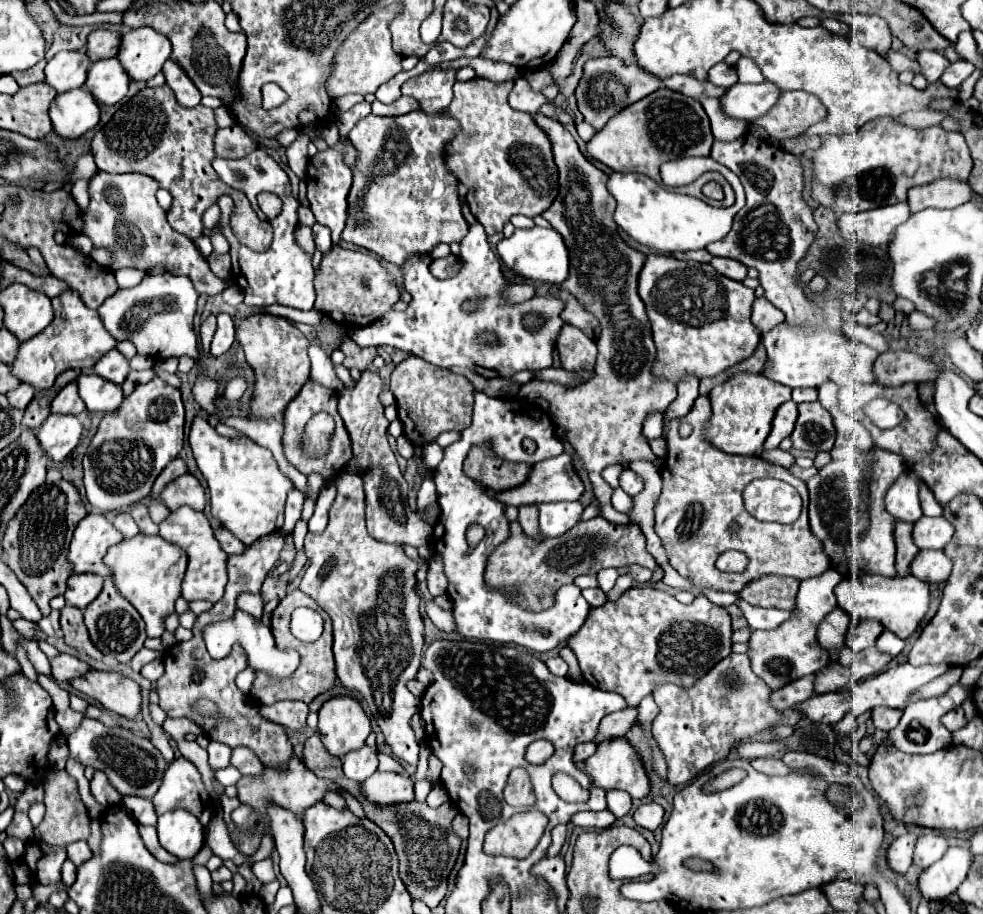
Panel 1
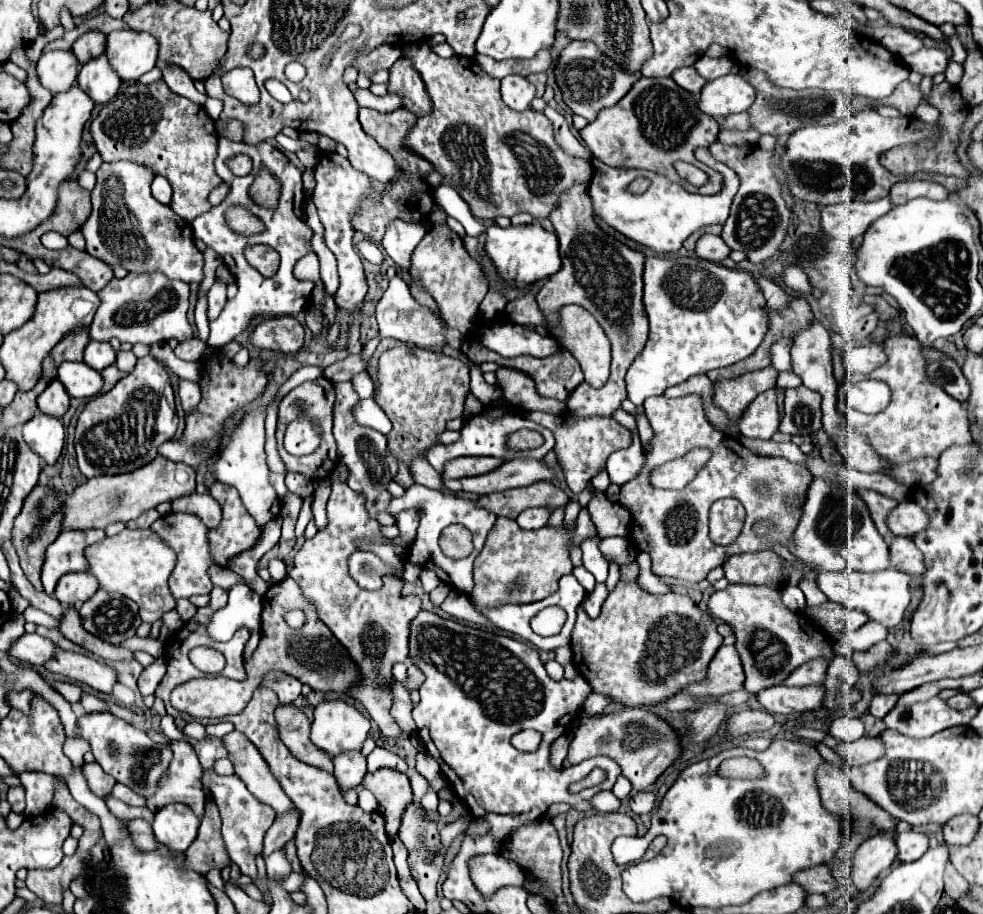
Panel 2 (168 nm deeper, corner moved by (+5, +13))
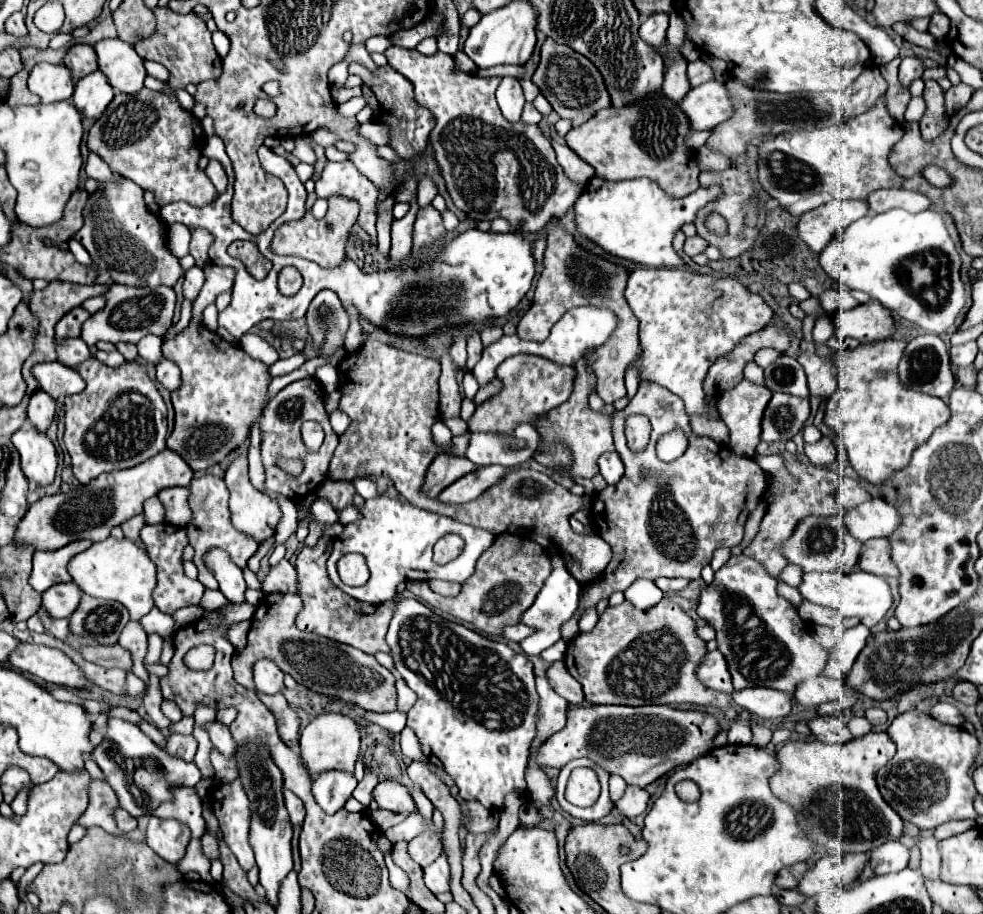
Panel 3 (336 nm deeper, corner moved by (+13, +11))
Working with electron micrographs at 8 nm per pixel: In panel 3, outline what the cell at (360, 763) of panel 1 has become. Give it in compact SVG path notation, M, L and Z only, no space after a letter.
M323 772L313 782L313 796L317 804L327 814L335 814L345 806L345 802L351 798L351 792L355 790L357 780L353 774L347 772Z

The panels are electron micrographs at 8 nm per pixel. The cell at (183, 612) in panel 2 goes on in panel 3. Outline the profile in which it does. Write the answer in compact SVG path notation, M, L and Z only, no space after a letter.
M187 606L187 608L181 608L181 610L177 610L177 612L173 614L177 626L181 626L181 624L185 624L185 622L195 622L195 620L199 620L201 616L203 616L203 608L201 608L201 606Z

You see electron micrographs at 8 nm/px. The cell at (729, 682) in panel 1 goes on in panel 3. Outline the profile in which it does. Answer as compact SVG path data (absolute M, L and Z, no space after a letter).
M719 650L707 652L697 668L697 677L702 684L713 690L723 690L727 694L733 692L731 674L727 670L727 662Z

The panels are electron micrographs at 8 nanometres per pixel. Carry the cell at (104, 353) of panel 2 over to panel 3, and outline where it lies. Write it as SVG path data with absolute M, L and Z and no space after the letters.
M81 338L55 340L55 352L57 352L57 360L65 366L71 366L71 368L91 356L87 344Z

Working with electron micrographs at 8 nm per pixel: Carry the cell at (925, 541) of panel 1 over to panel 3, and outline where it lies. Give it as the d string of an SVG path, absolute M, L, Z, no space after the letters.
M871 498L867 504L859 504L859 508L843 510L843 528L863 542L879 536L887 538L899 524L899 512L893 506L883 504L881 498Z

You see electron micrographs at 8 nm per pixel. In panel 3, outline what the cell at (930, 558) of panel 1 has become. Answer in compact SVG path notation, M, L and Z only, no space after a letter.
M874 538L863 542L863 552L859 554L859 568L863 572L883 576L883 578L899 576L899 570L895 568L889 554L887 538Z

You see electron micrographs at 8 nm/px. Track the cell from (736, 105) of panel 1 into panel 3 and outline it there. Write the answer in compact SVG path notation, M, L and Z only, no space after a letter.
M709 80L697 88L691 88L679 102L679 108L687 114L691 130L713 130L733 114L727 88L717 80Z

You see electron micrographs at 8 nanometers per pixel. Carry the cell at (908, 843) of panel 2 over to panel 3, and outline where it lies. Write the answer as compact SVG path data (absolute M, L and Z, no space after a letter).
M893 840L875 848L869 860L875 876L899 872L907 866L907 862L909 862L909 848L903 842L893 842Z

